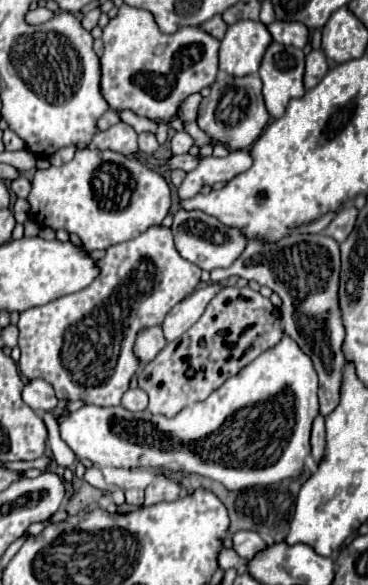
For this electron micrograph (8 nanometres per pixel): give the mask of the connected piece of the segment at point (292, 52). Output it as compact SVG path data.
M275 41L269 45L259 67L259 75L263 81L265 107L273 119L285 115L285 107L291 99L305 95L303 73L305 55L301 49L285 47Z

